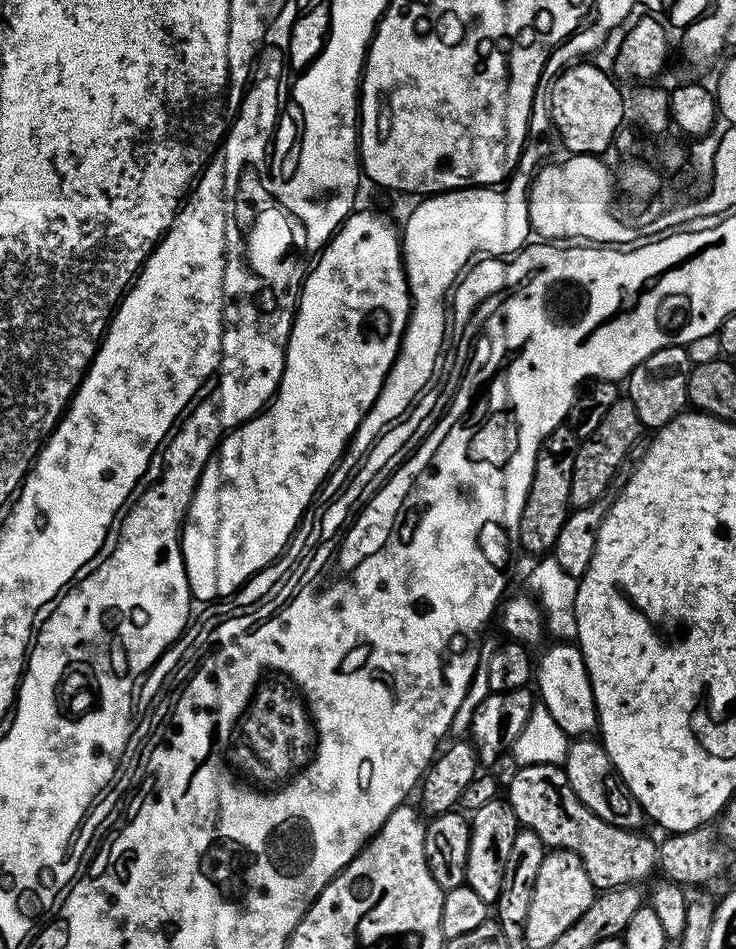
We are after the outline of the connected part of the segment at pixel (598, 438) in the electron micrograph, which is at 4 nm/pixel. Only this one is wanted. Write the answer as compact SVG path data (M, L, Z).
M627 398L614 402L614 407L606 413L606 419L599 424L598 430L594 430L594 434L590 434L590 438L582 441L576 455L576 469L570 486L573 509L590 506L590 502L605 496L612 479L619 474L624 459L639 442L640 432L642 433L642 425L638 418L638 410L634 410L634 402L630 402Z

